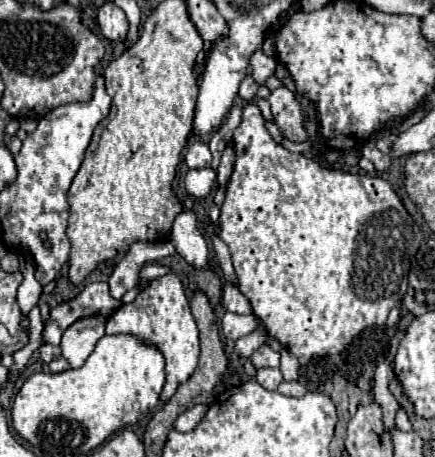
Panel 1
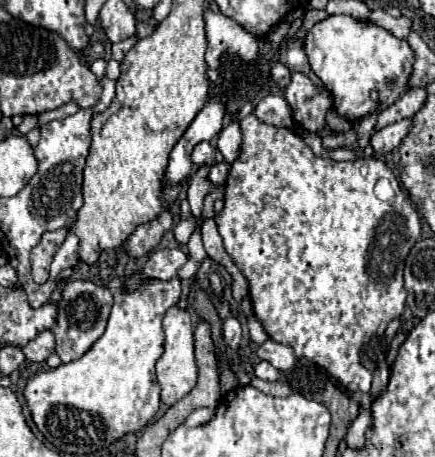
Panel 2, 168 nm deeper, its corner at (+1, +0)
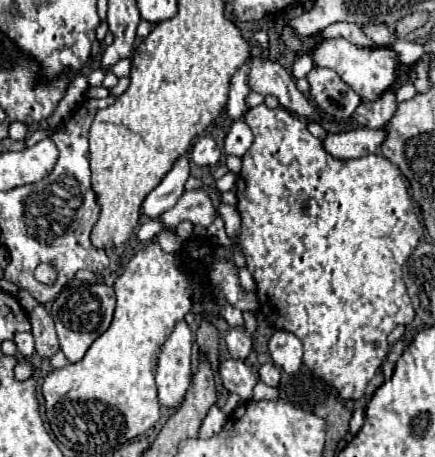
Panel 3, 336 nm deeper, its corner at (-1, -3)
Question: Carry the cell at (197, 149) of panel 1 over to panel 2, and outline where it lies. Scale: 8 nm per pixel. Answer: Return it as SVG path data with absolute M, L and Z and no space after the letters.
M202 141L194 147L194 153L192 153L192 161L196 165L210 165L212 161L216 159L216 149L212 147L212 143L208 141Z

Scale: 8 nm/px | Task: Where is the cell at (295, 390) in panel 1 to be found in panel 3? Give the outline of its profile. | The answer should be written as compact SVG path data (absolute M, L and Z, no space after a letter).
M258 380L258 384L254 386L254 396L252 400L278 400L280 394L276 388L262 384L262 380Z

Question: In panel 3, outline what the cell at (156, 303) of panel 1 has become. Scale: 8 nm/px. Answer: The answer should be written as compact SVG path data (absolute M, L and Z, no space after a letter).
M180 320L170 340L166 340L160 352L156 369L158 400L162 406L176 408L182 404L190 388L190 352L192 352L192 332L190 326Z

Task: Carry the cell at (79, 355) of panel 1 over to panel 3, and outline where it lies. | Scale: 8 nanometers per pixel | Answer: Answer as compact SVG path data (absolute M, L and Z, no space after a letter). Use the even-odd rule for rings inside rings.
M82 282L82 284L68 284L66 288L62 288L62 292L52 304L52 318L60 338L60 350L66 354L70 362L82 360L88 348L92 346L92 342L108 330L112 322L114 306L116 306L116 298L114 298L112 286ZM96 328L98 328L98 334L96 334Z

